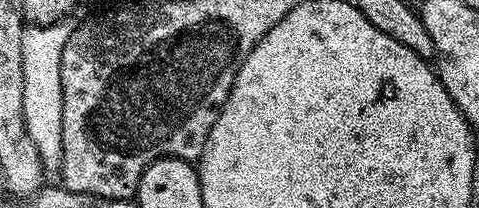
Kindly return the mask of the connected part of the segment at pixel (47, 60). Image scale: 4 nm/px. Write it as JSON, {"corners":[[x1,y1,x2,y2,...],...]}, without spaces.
{"corners":[[62,20,49,26,26,25,23,32,23,116,25,127,39,150,39,160,49,180,60,179,63,160,63,84,61,57,69,39,70,23]]}

